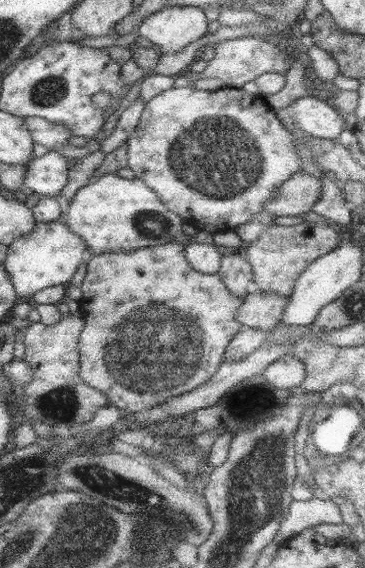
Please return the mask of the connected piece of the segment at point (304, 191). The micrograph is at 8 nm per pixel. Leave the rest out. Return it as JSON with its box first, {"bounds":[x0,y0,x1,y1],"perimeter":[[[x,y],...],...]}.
{"bounds":[264,172,321,217],"perimeter":[[[307,172],[295,173],[271,196],[264,210],[276,217],[306,214],[321,198],[319,181],[319,178]]]}

